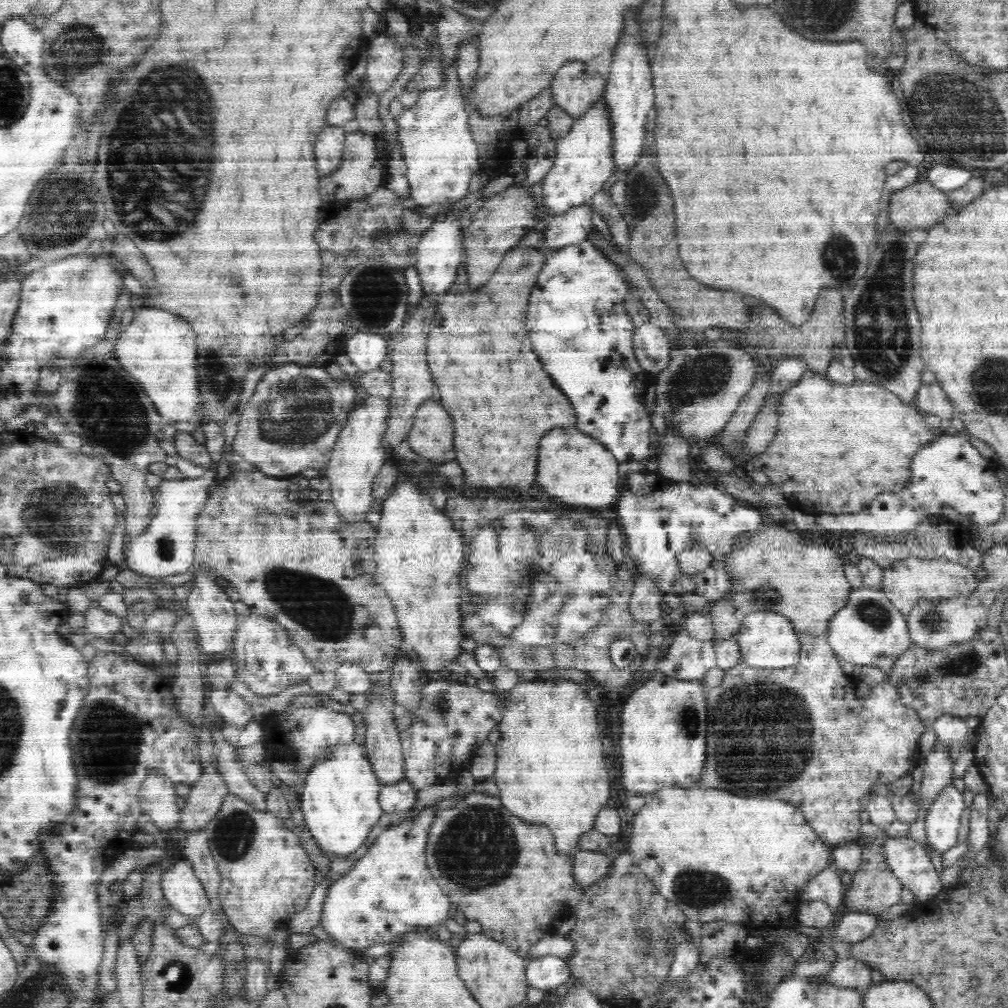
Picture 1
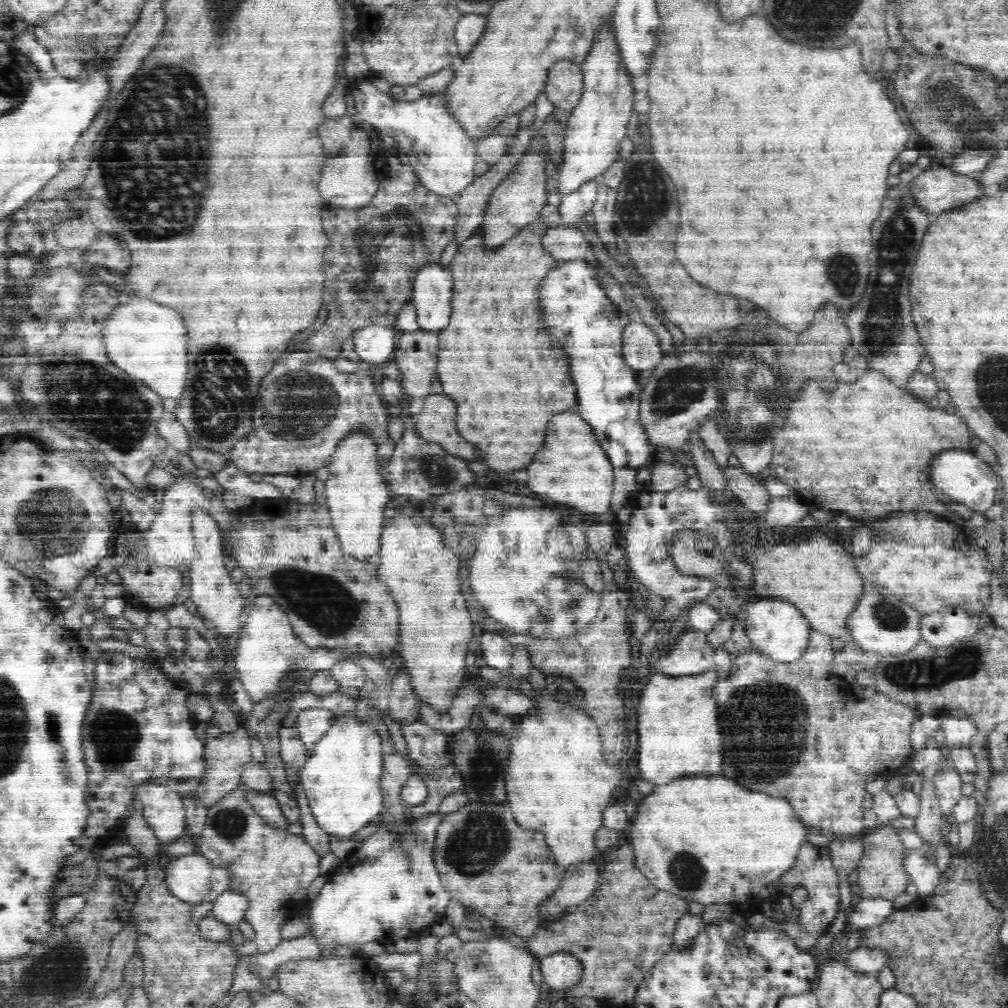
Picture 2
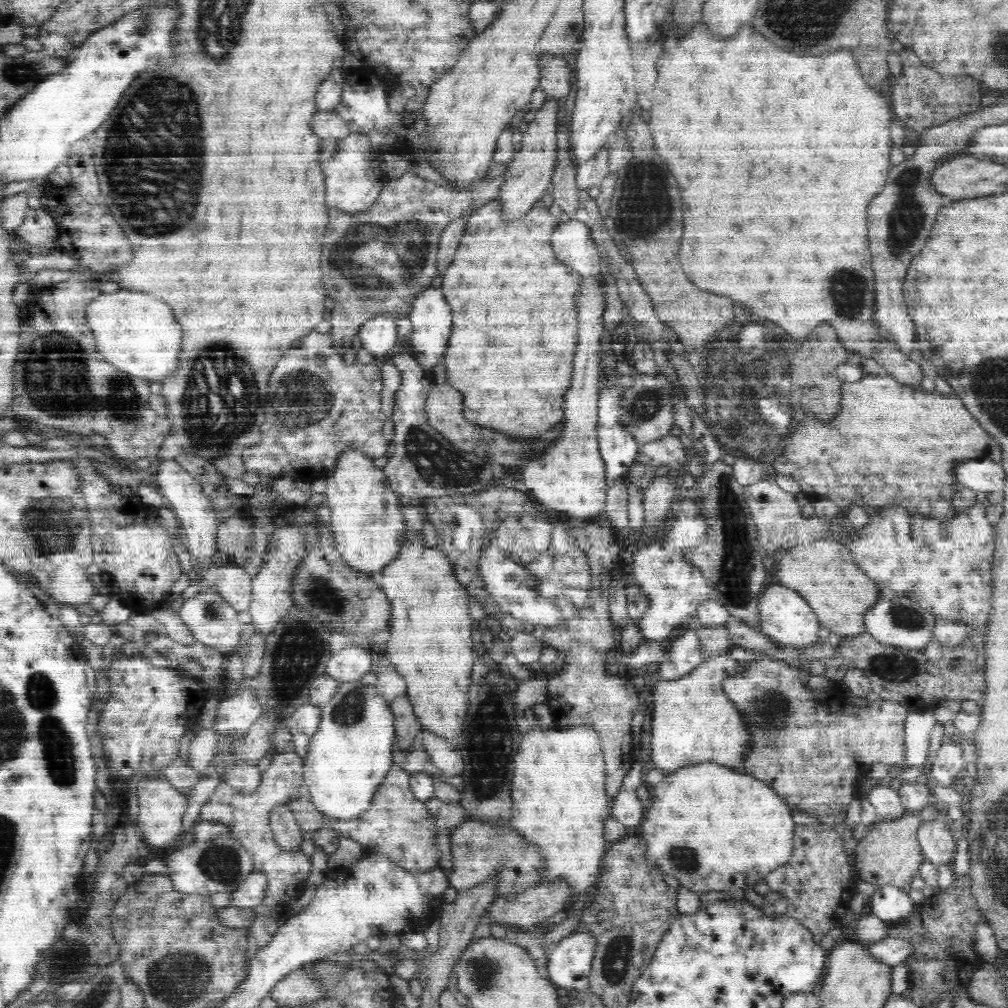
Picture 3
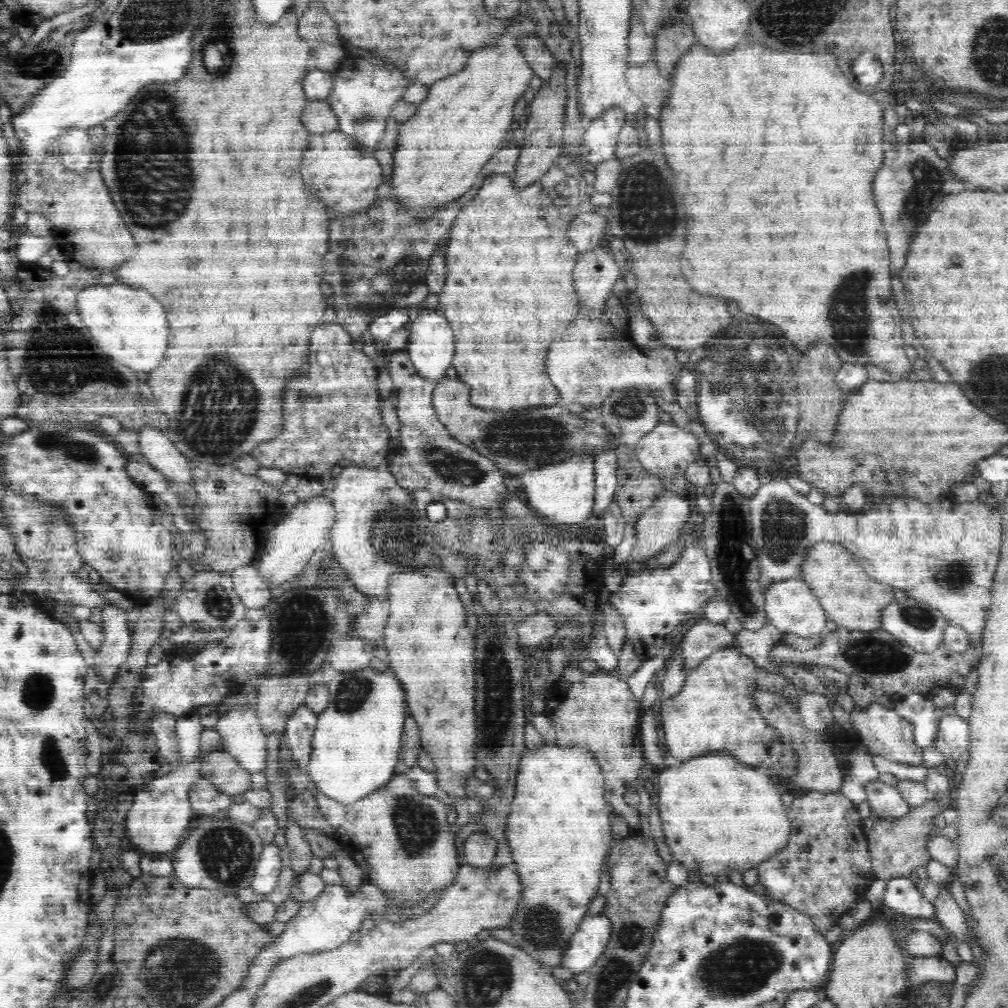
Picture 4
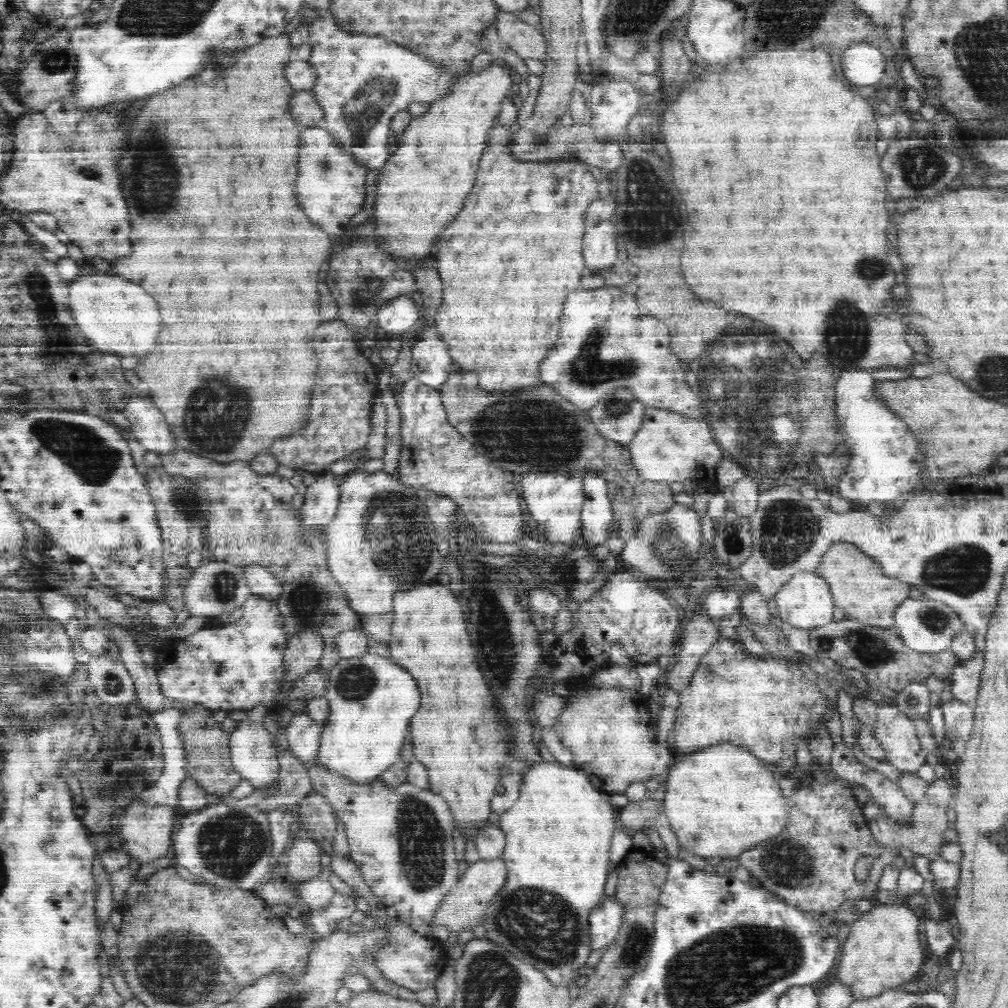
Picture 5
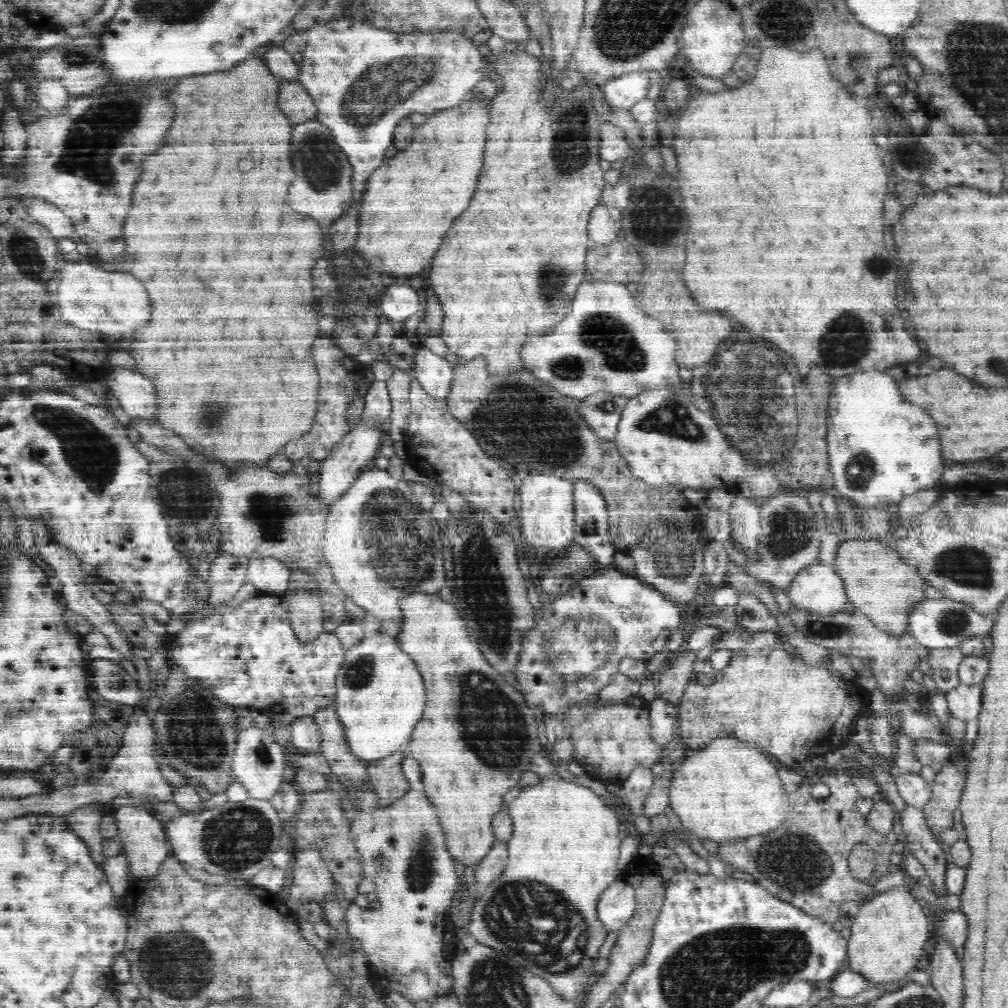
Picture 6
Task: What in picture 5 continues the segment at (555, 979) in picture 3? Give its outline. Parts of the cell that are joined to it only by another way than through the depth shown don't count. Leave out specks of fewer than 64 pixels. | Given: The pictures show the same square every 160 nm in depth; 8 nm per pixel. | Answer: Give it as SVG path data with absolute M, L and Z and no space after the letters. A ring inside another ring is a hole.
M615 894L602 899L589 914L592 947L605 948L620 932L624 922L625 906Z

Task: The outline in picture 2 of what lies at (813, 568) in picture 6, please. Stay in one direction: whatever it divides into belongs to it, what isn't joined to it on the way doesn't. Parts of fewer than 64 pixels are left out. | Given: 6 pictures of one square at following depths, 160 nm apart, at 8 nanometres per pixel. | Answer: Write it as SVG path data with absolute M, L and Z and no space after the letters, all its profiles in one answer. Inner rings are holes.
M780 597L753 599L743 621L748 636L753 640L753 648L782 664L791 663L802 656L813 631L804 613L792 601Z

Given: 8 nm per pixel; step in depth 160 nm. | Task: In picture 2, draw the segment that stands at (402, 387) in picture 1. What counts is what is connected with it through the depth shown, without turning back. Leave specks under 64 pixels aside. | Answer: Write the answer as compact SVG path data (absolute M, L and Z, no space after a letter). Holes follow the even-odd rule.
M418 330L413 333L401 332L397 340L397 349L393 360L396 360L404 378L402 383L407 392L417 402L412 406L417 413L422 408L421 401L431 393L430 382L436 372L438 356L438 338Z

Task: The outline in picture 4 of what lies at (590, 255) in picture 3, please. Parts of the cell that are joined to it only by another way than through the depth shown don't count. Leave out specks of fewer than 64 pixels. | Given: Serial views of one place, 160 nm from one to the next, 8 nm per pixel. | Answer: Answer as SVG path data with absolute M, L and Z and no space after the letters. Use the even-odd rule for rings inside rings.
M603 210L580 212L572 221L568 234L578 250L584 252L588 248L594 248L603 240L606 225L607 221Z

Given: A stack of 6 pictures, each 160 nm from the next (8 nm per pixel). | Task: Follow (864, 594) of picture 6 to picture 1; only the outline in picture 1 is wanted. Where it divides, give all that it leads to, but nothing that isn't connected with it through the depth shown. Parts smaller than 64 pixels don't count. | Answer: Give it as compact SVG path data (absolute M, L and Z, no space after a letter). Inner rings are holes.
M767 523L760 531L740 539L732 548L732 554L726 556L727 569L734 577L734 588L728 596L710 603L714 622L712 640L721 643L730 639L741 629L744 617L760 609L783 612L800 632L826 636L831 620L848 604L854 592L844 565L858 560L857 556L846 556L848 553L840 548L840 543L837 545L834 534L822 528L792 532L781 525Z

